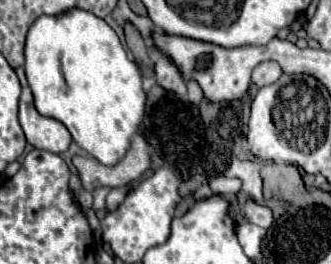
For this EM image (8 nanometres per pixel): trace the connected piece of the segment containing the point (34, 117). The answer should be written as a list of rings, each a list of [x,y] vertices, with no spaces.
[[[30,87],[22,89],[18,121],[20,121],[22,129],[24,129],[26,141],[32,147],[44,149],[44,151],[50,151],[50,153],[68,151],[68,147],[72,143],[72,135],[68,133],[68,129],[60,121],[44,117],[44,115],[40,115],[36,111]]]

